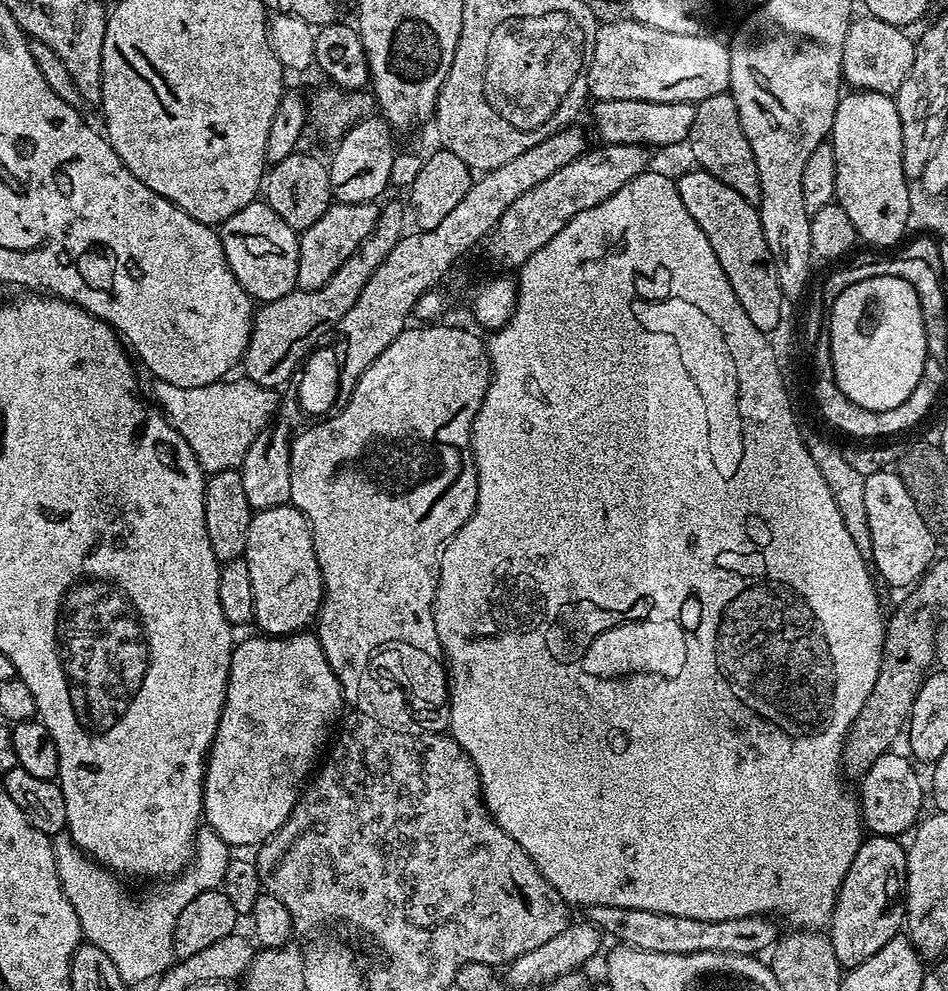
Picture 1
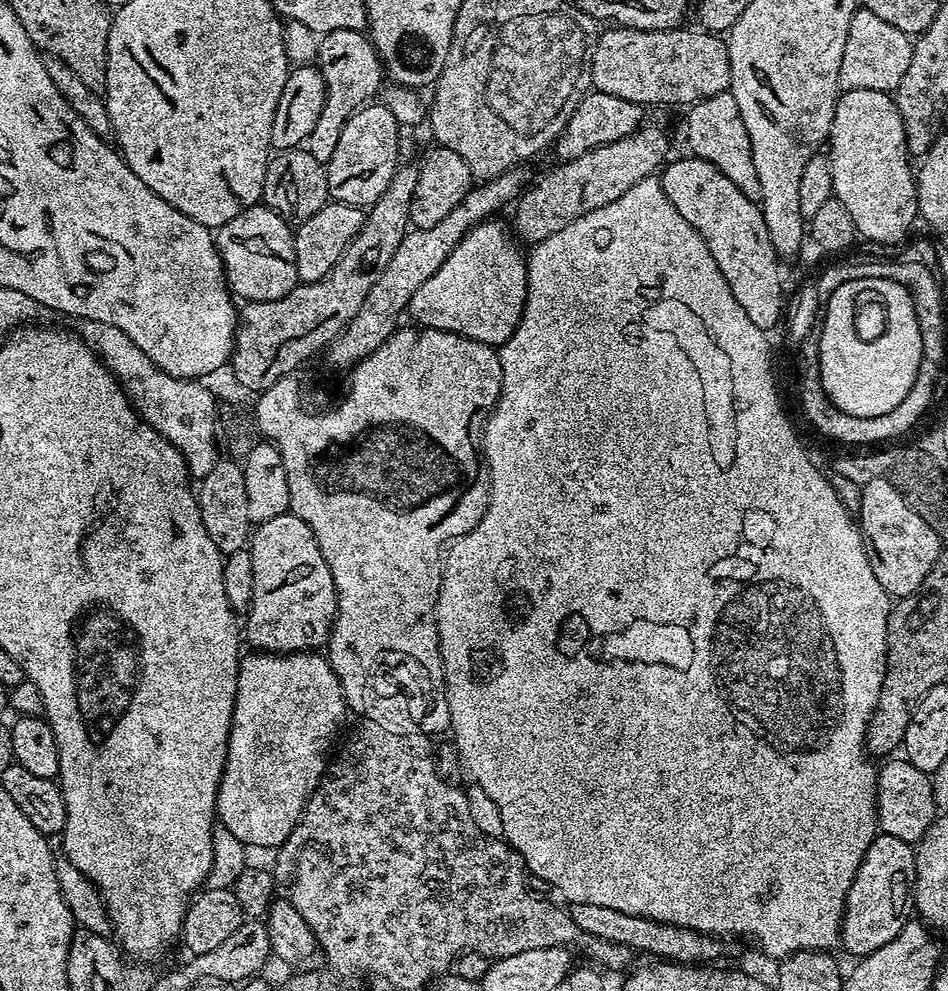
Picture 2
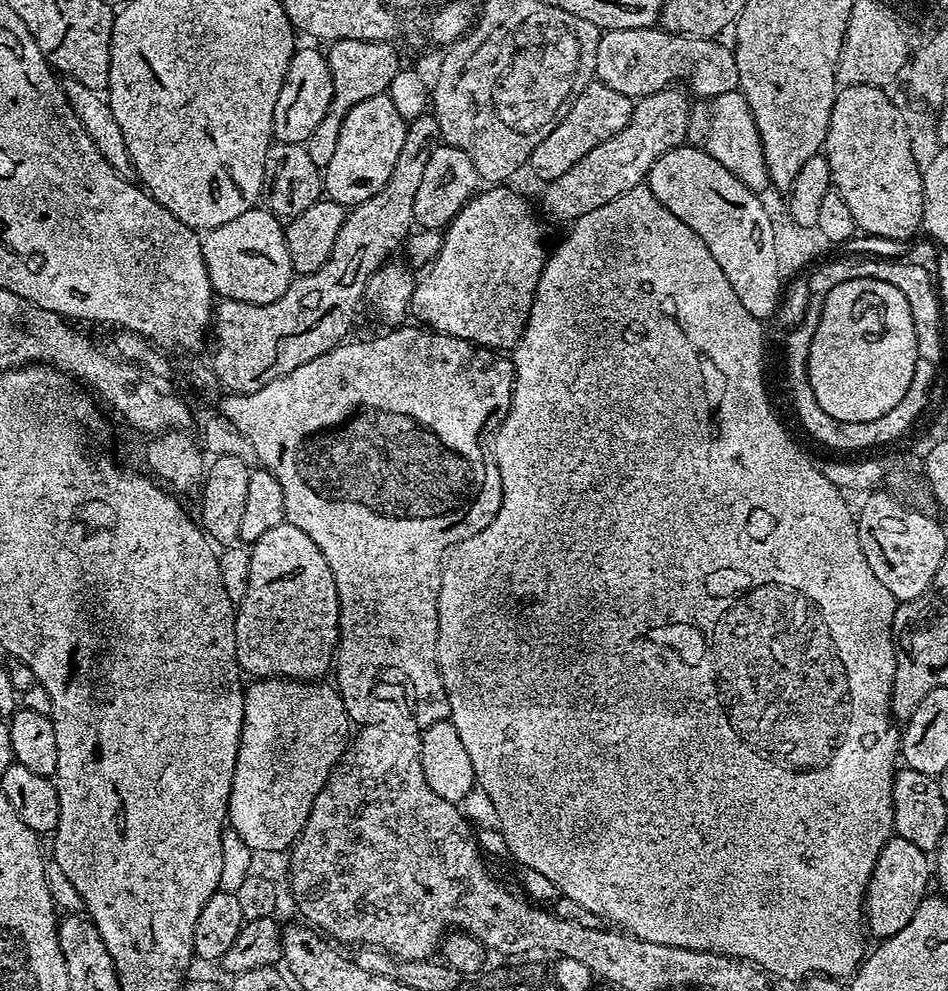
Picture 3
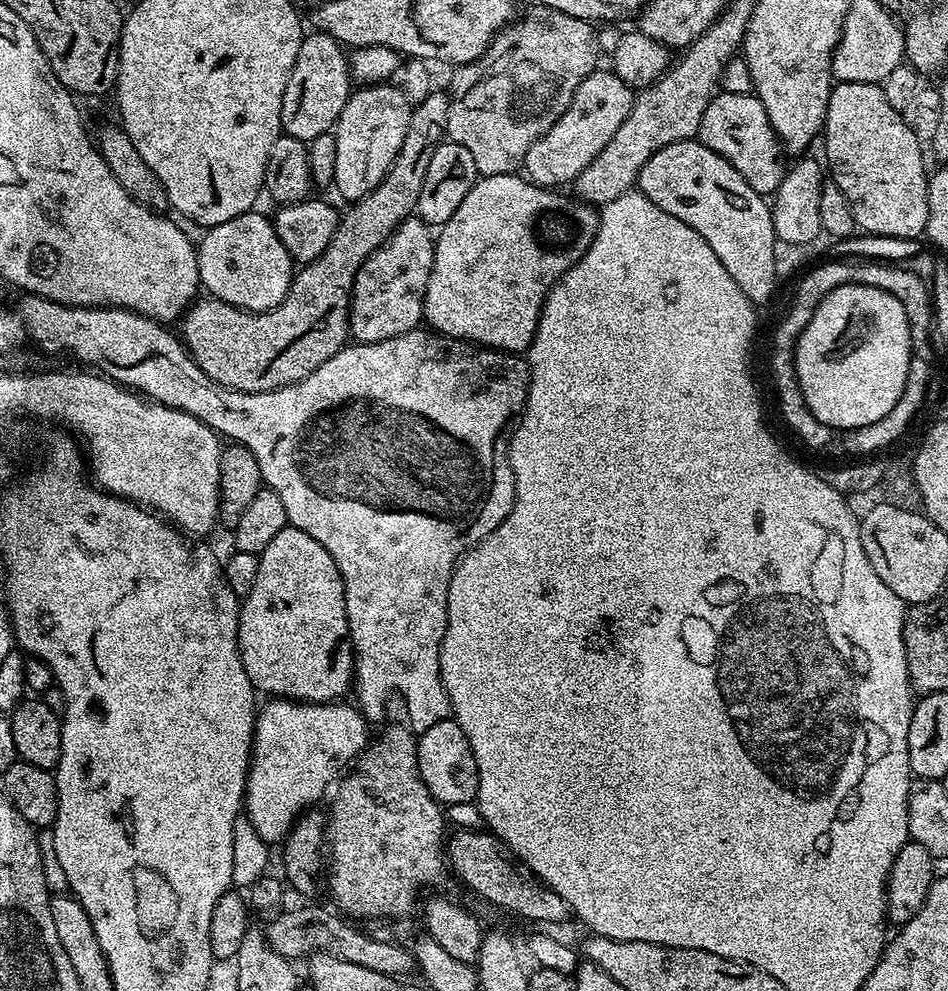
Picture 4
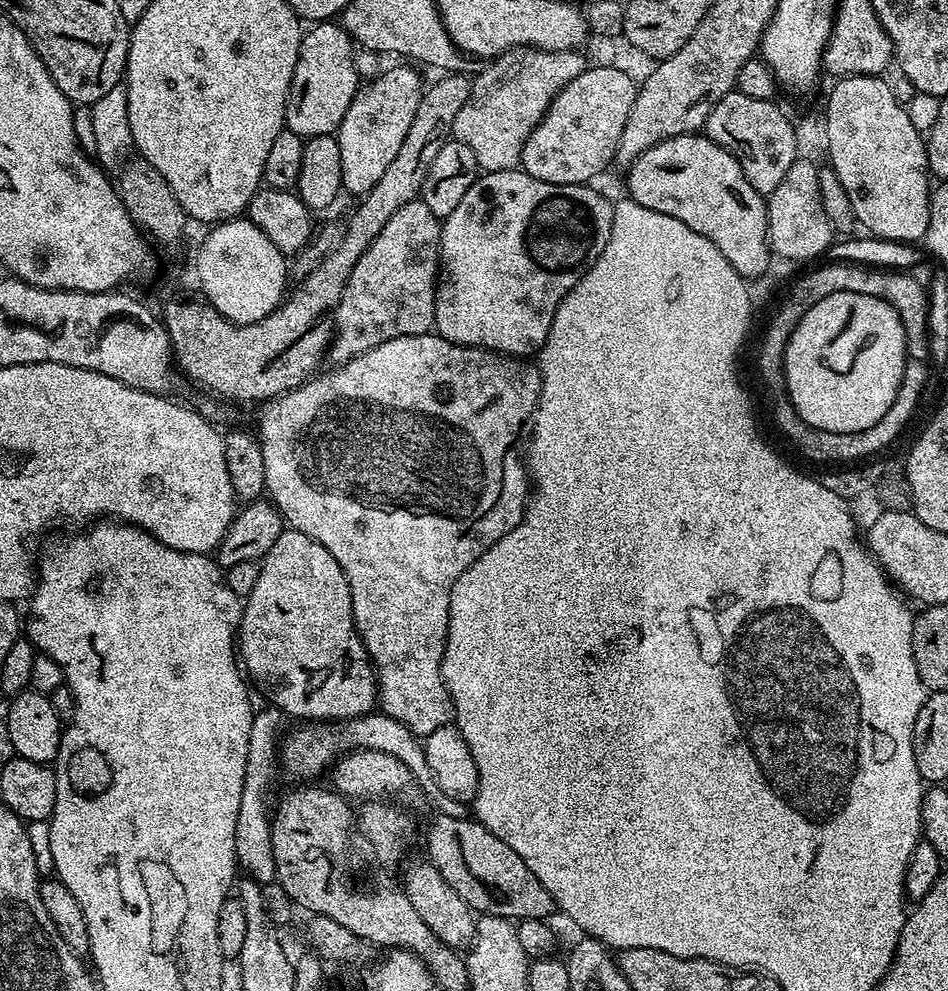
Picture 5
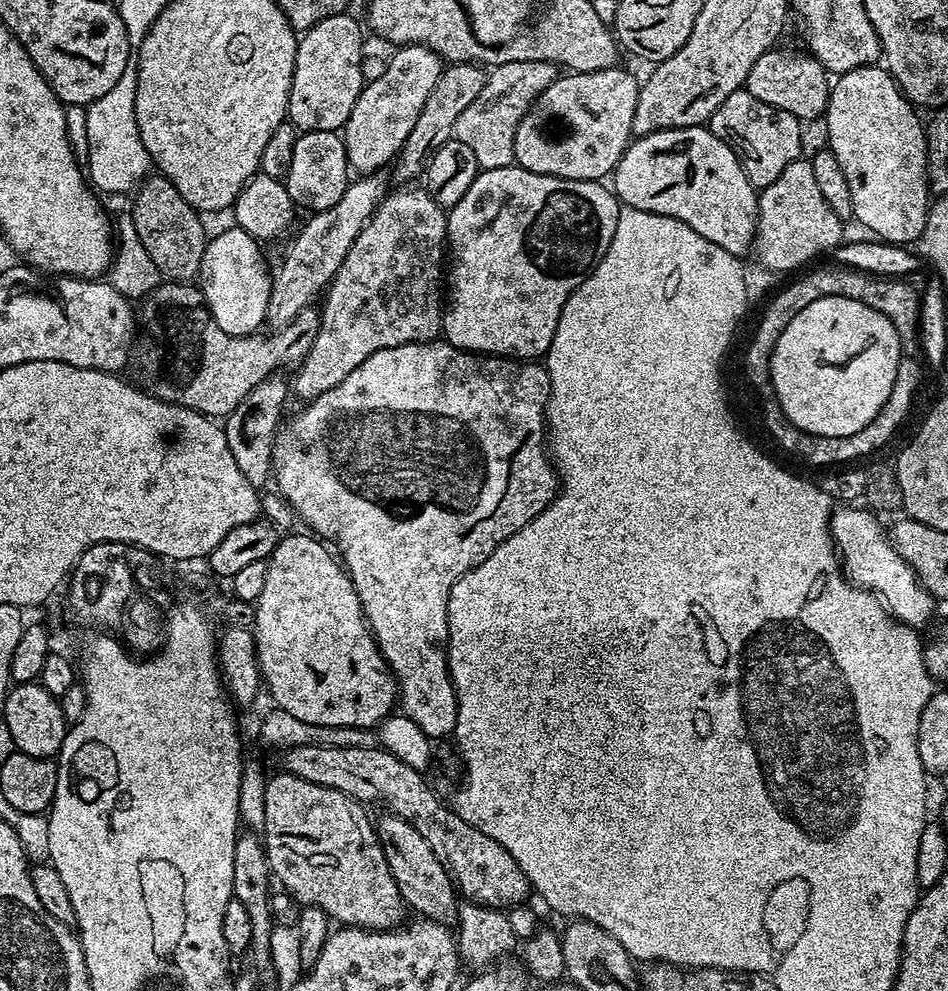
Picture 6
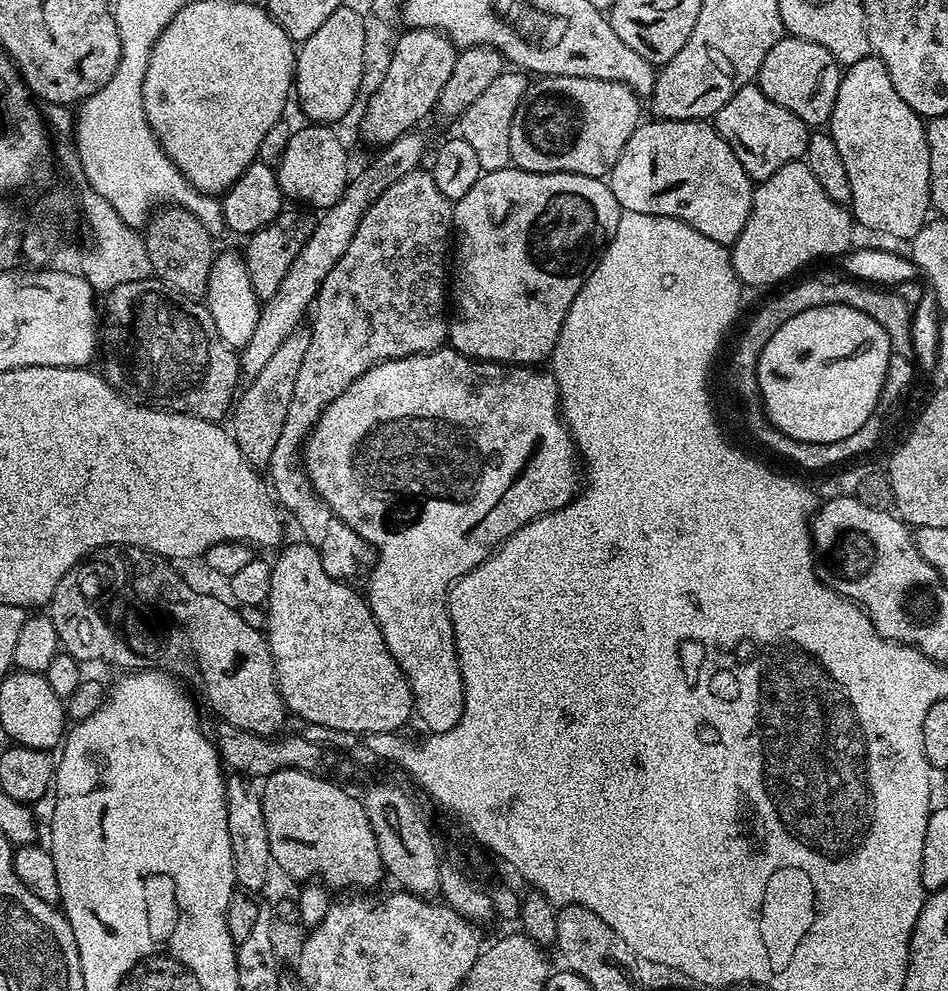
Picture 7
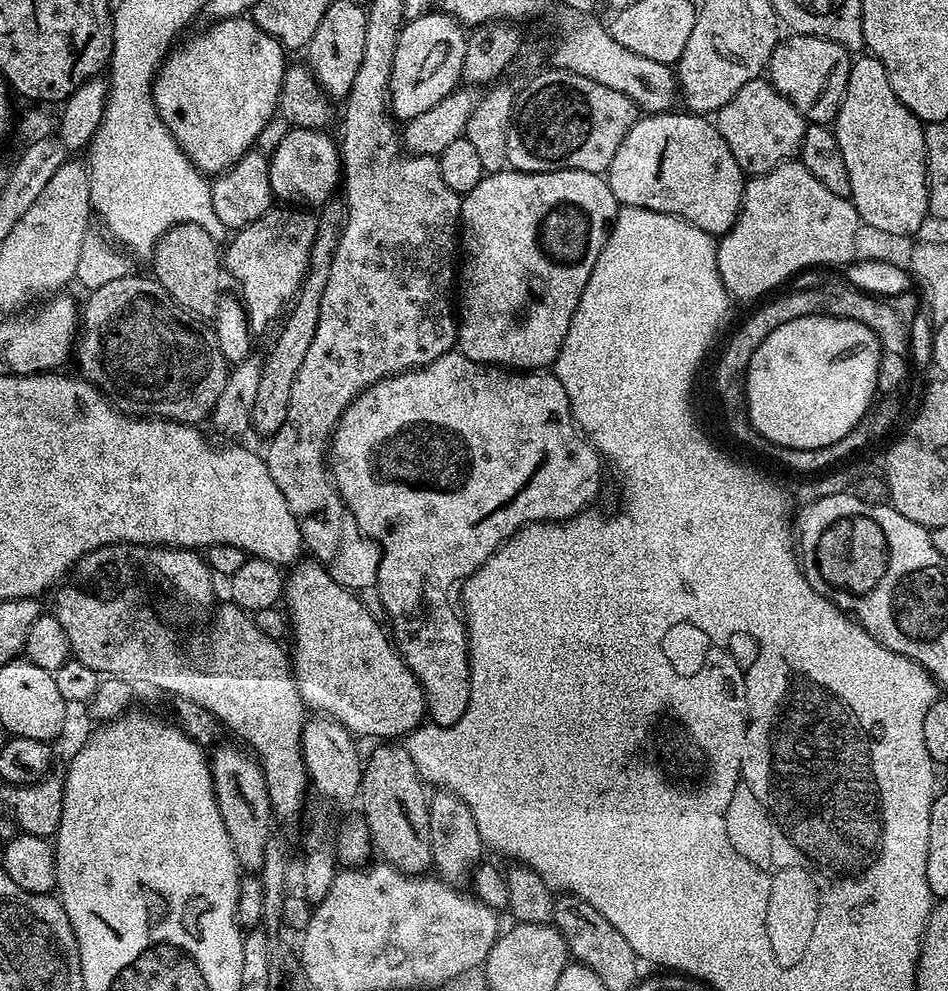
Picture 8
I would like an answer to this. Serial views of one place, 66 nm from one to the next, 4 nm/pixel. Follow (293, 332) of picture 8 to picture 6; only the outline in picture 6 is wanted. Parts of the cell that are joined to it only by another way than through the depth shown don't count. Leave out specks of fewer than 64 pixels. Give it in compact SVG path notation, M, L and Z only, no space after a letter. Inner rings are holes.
M277 374L264 379L224 420L223 429L230 454L234 455L234 462L237 463L242 474L246 475L246 480L257 488L262 488L272 474L273 442L282 424L280 416L284 410L288 392L290 396L289 383L287 386L281 375Z

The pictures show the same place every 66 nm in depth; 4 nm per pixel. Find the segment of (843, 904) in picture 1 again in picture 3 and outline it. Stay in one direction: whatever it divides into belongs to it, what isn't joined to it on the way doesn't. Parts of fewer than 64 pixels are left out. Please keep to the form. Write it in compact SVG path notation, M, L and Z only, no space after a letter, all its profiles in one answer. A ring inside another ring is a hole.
M892 835L882 846L878 854L878 862L870 874L868 890L864 893L864 919L869 933L876 938L896 936L902 926L906 926L914 918L918 906L929 895L930 856L922 851L914 842L906 842L906 838Z

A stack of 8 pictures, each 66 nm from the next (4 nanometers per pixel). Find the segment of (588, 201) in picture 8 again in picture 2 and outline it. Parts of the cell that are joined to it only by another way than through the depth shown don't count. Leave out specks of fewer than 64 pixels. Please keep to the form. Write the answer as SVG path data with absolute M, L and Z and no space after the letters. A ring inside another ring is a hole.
M500 218L483 220L450 250L450 258L414 290L407 315L412 315L416 319L413 321L422 328L457 332L493 346L506 343L522 318L528 293L528 262L519 246L513 229L509 225L507 228Z

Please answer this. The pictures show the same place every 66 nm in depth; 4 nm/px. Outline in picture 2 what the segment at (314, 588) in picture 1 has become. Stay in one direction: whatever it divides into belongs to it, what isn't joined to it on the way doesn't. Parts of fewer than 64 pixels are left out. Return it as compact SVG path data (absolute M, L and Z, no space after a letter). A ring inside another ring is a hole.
M291 511L283 512L278 518L270 518L270 522L255 525L250 551L254 562L254 598L246 613L248 625L243 625L243 639L247 643L249 640L257 652L287 654L323 649L336 620L336 587L330 566L326 566L326 558L322 558L322 550L314 538L314 530Z

